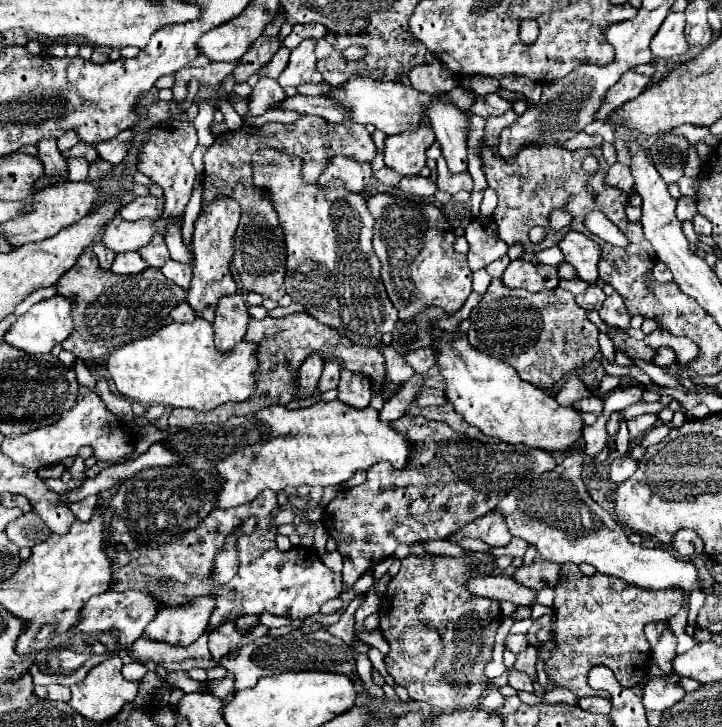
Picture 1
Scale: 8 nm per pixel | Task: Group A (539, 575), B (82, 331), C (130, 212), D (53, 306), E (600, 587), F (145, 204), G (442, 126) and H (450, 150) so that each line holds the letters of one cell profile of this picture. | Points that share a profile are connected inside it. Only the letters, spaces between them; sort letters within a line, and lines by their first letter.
A
B
C F
D
E
G H

